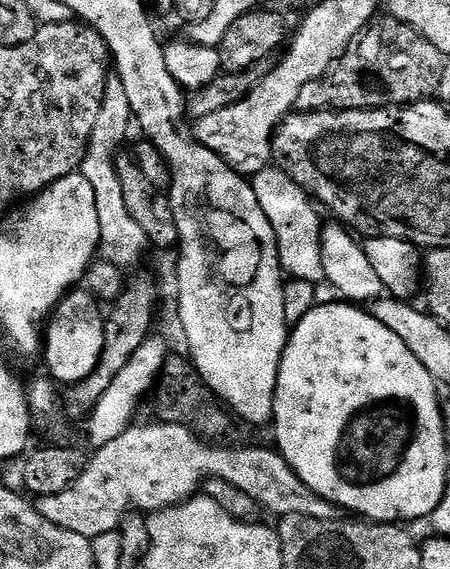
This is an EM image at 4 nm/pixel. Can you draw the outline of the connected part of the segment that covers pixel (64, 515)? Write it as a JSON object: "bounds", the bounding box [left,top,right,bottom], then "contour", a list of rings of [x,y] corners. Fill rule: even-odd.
{"bounds":[37,420,341,539],"contour":[[[154,420],[148,426],[128,425],[116,433],[109,444],[98,447],[95,455],[86,459],[81,476],[65,492],[57,492],[57,496],[45,496],[38,499],[37,509],[49,524],[57,524],[57,528],[65,528],[69,532],[77,532],[77,536],[92,539],[105,536],[105,532],[118,530],[128,514],[135,512],[154,512],[170,506],[177,506],[188,498],[198,495],[204,482],[209,478],[229,480],[229,484],[241,488],[248,496],[253,496],[257,504],[267,513],[274,516],[296,514],[309,516],[313,520],[336,521],[341,511],[329,500],[317,496],[297,472],[286,462],[278,449],[266,450],[263,446],[231,446],[232,444],[212,444],[199,437],[189,428],[178,426],[172,422]]]}

